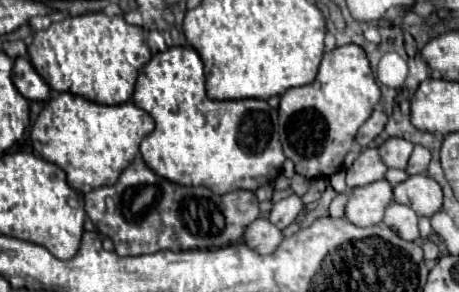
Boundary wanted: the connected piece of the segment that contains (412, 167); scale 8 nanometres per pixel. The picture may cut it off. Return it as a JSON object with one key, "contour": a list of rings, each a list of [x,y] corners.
{"contour":[[[415,145],[413,149],[413,155],[409,159],[409,165],[407,165],[407,173],[409,175],[417,175],[417,173],[427,173],[427,167],[429,167],[429,161],[431,161],[431,153],[429,149],[425,149],[423,145]]]}

